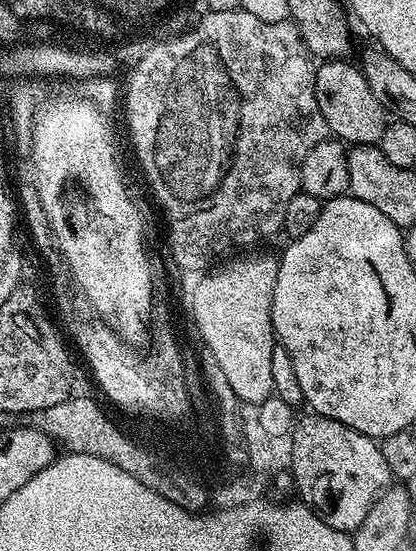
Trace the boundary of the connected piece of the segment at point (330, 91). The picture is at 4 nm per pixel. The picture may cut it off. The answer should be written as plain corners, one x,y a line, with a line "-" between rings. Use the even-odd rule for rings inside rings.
323,60
315,71
315,91
321,116
325,116
328,131
338,141
351,146
373,146
379,143
389,121
381,100
373,96
369,80
351,60

